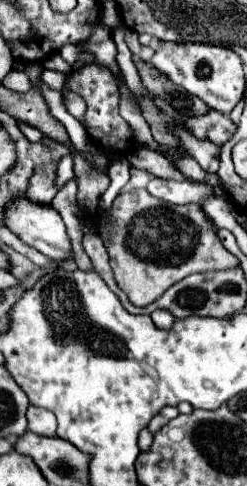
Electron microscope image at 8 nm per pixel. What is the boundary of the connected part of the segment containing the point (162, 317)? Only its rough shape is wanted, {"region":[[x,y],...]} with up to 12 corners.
{"region":[[164,310],[150,314],[158,328],[172,328],[174,316]]}

